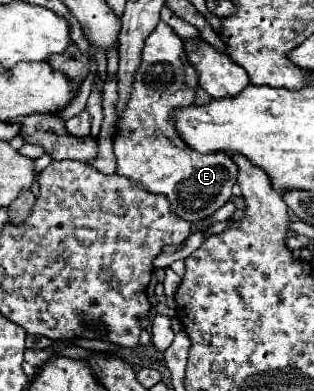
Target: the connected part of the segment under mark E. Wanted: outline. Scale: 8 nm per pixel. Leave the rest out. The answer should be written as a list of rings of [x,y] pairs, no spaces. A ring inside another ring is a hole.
[[[160,20],[154,32],[146,38],[140,70],[136,70],[136,80],[132,84],[132,100],[128,100],[124,116],[120,116],[114,154],[118,160],[116,174],[132,180],[146,192],[164,194],[176,216],[196,222],[212,216],[232,198],[238,166],[224,152],[200,154],[176,136],[170,114],[178,106],[194,104],[194,90],[198,86],[194,68],[188,66],[186,72],[186,64],[182,38]]]

